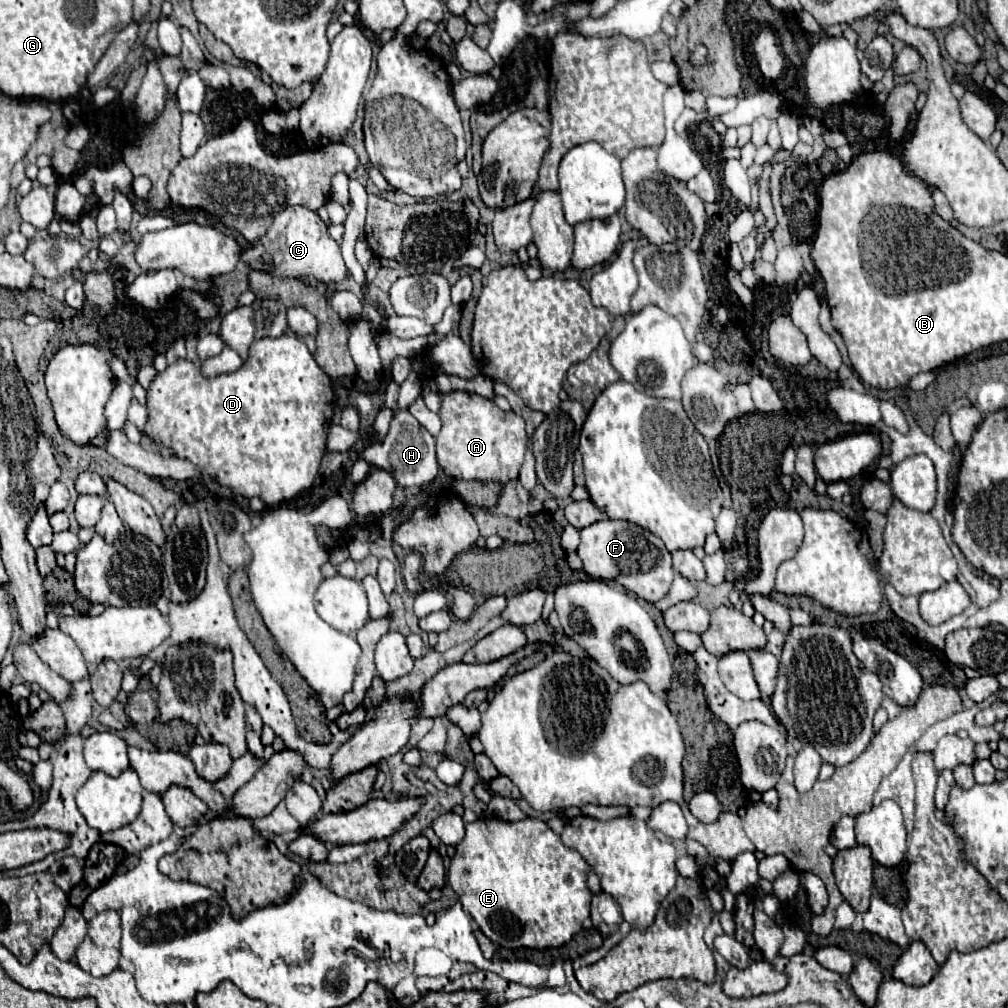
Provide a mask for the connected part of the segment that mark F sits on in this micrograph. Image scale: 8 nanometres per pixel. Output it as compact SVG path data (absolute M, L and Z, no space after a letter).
M600 520L600 522L592 524L590 528L582 528L580 538L582 538L582 542L578 546L578 556L582 558L582 564L584 564L584 570L588 576L598 578L598 580L616 580L626 590L634 592L636 596L644 598L650 604L662 600L668 594L668 590L672 586L672 578L674 578L672 558L670 558L670 552L666 550L666 546L662 544L662 540L658 536L654 536L652 532L648 532L636 524L630 524L630 522L622 522L622 520Z

